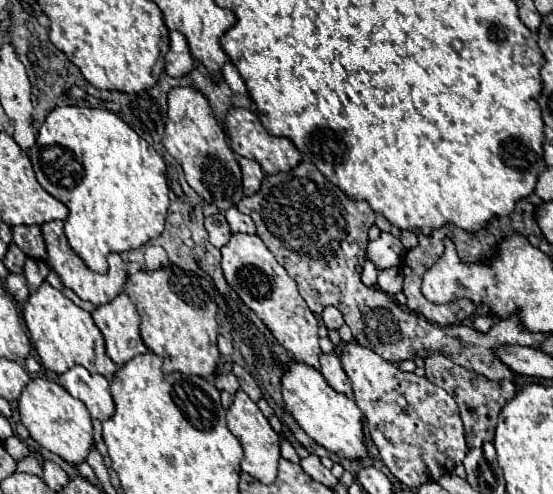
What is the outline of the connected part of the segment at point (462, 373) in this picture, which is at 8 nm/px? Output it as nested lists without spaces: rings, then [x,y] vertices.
[[[432,354],[424,360],[426,364],[426,378],[444,388],[448,394],[456,396],[456,404],[460,408],[460,416],[462,416],[462,422],[464,422],[464,430],[466,430],[466,442],[468,442],[468,448],[474,448],[474,446],[482,446],[484,442],[492,440],[494,438],[494,432],[496,432],[496,420],[498,420],[498,414],[502,412],[504,404],[516,394],[516,386],[512,380],[498,380],[498,382],[492,382],[488,378],[484,378],[482,374],[476,374],[472,370],[464,370],[460,368],[458,364],[454,364],[450,358],[444,358],[444,354]]]

